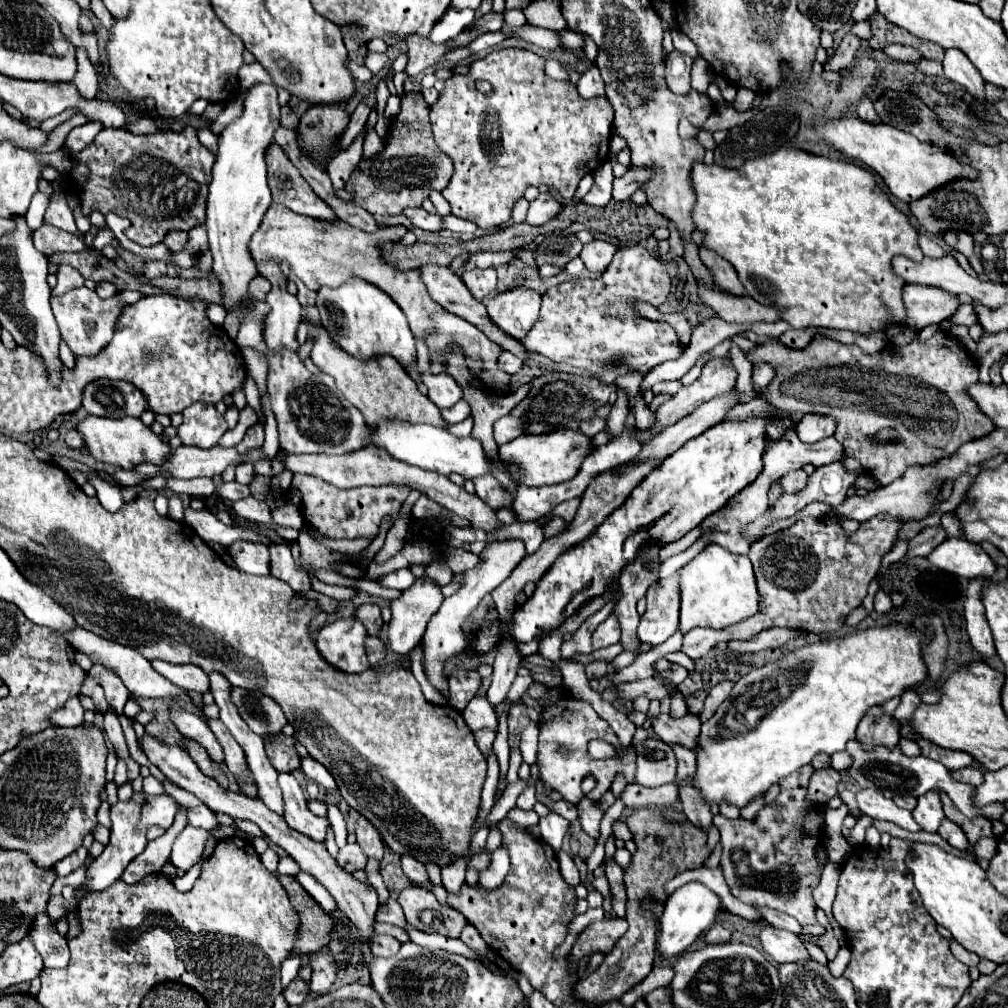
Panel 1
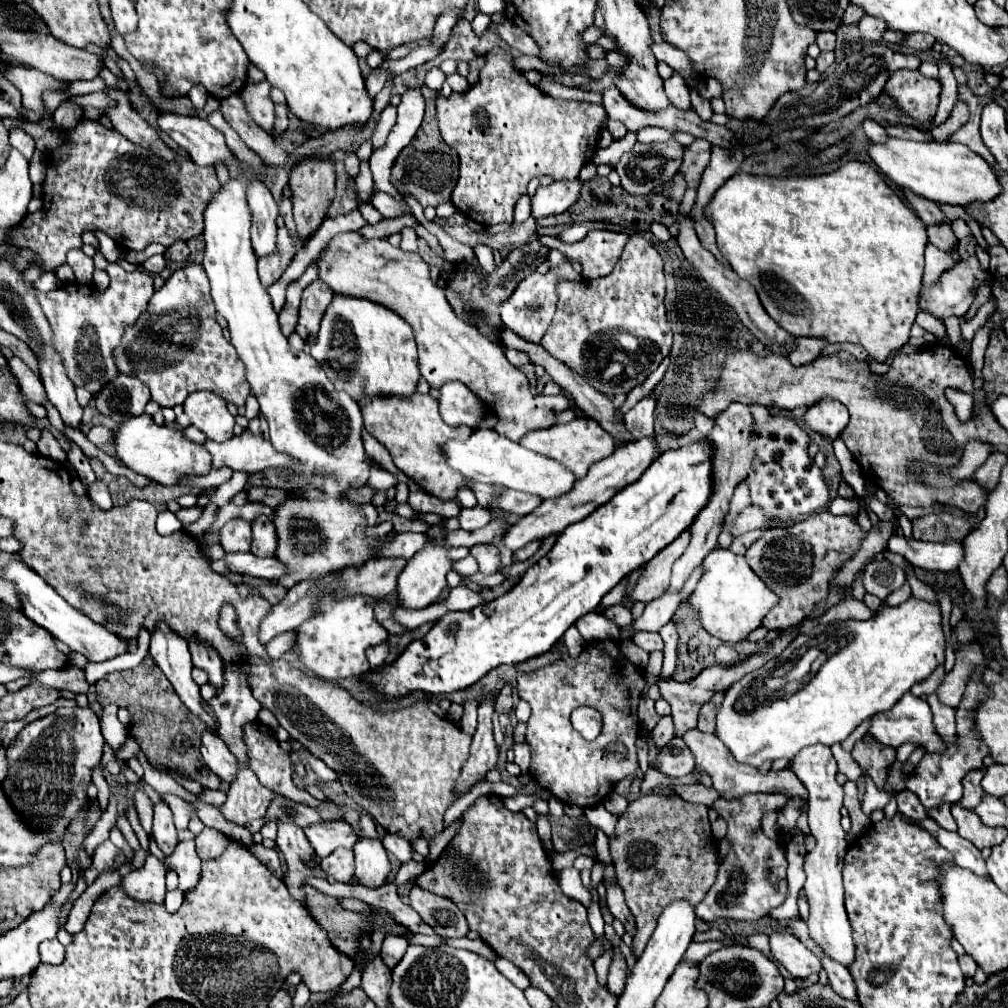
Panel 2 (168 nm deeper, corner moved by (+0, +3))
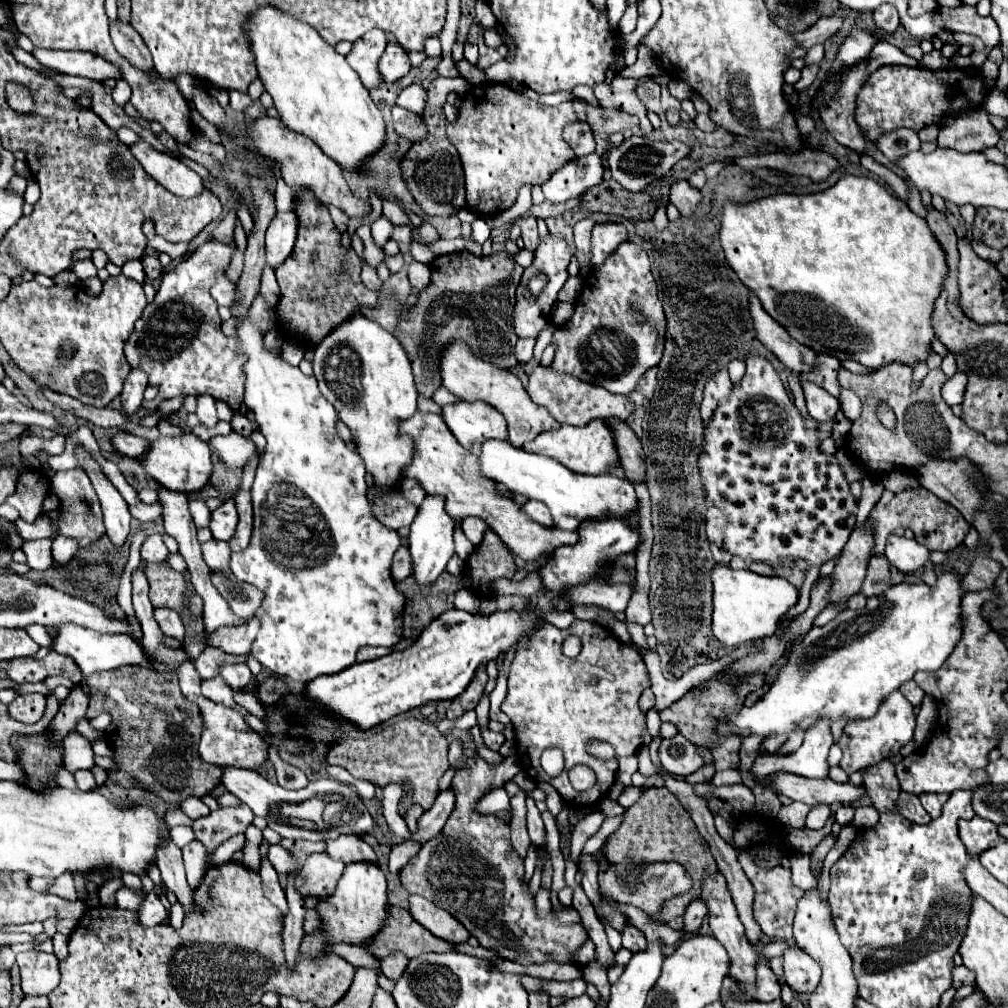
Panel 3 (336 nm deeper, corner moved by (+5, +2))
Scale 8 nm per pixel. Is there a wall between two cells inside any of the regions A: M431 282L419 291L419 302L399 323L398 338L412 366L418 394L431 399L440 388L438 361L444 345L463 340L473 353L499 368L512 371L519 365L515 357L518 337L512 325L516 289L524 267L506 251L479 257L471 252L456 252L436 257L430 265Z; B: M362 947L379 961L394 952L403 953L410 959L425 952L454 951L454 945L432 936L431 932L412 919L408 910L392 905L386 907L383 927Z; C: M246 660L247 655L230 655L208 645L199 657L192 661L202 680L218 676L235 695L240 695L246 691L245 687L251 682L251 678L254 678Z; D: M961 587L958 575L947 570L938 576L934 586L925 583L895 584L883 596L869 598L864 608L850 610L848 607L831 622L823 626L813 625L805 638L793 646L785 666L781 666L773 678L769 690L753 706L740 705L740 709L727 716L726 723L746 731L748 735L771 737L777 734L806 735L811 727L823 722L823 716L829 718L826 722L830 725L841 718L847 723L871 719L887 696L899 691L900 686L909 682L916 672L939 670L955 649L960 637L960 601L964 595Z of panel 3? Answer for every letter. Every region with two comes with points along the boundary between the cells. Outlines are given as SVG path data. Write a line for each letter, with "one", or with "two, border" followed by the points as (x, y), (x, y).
A: one
B: one
C: two, border (245, 662), (223, 663), (217, 669), (218, 675)
D: one

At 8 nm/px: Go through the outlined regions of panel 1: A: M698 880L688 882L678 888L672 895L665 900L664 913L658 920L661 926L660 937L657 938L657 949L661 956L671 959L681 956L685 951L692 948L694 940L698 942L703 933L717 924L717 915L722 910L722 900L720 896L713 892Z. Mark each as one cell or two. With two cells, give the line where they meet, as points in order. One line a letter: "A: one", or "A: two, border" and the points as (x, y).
A: one

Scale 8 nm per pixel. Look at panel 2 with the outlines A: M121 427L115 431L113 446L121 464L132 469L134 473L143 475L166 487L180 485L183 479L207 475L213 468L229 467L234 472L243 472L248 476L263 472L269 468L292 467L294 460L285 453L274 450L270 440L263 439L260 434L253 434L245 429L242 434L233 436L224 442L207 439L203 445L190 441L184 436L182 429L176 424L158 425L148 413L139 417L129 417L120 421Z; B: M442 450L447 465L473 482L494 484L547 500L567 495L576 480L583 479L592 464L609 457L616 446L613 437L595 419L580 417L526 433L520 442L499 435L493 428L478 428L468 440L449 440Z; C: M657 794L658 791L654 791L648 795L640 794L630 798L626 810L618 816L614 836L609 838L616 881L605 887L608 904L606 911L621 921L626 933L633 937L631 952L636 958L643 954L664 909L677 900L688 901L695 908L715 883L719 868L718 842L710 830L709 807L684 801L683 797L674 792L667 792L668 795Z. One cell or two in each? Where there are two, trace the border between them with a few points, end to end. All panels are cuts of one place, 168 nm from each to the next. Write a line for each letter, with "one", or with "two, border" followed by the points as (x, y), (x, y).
A: two, border (203, 444), (211, 457), (212, 468)
B: two, border (518, 443), (529, 450), (544, 454), (561, 462), (571, 471), (576, 479)
C: two, border (617, 881), (619, 889), (623, 893), (625, 904), (635, 922), (636, 932), (632, 936)

